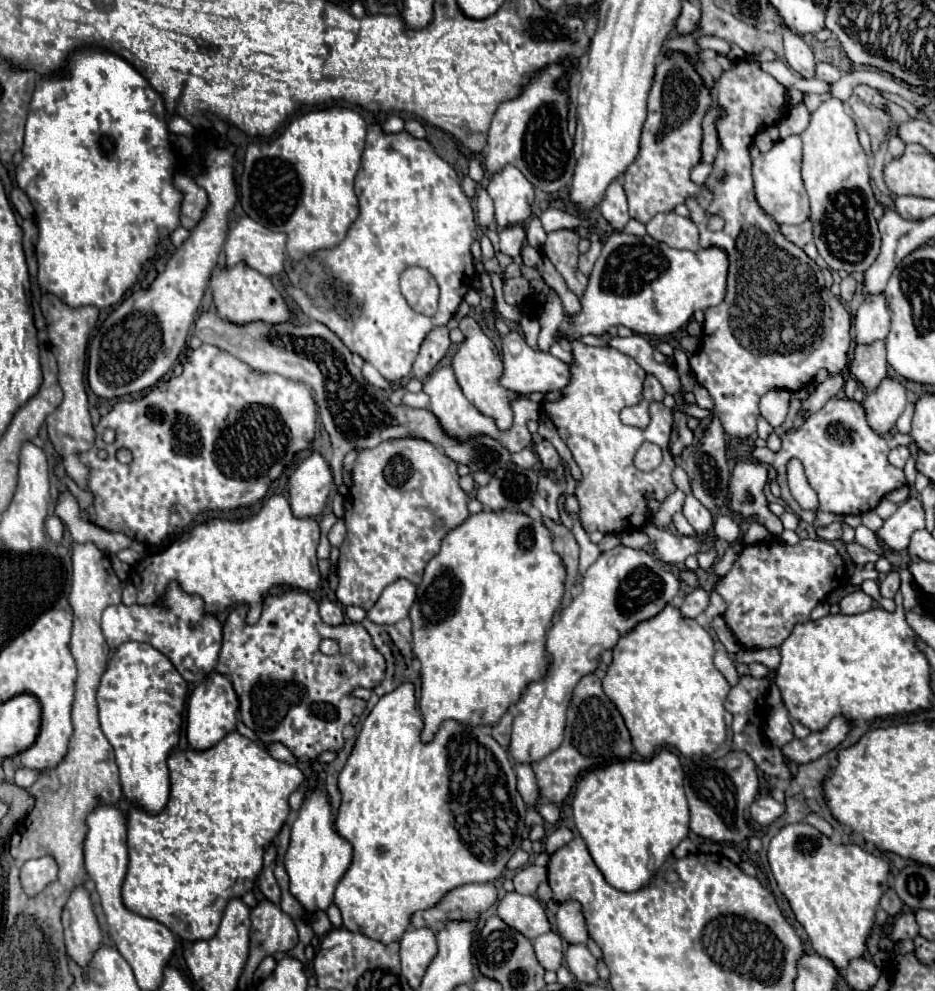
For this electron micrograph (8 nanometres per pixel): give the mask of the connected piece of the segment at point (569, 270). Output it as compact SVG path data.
M557 230L547 234L547 242L543 246L543 254L555 264L559 274L565 278L567 286L581 298L585 286L587 286L587 276L583 276L577 270L577 258L579 258L579 236L573 230Z

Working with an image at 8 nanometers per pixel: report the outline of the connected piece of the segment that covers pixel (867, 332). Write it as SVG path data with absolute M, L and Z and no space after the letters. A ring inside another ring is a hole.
M867 296L855 314L857 344L869 344L885 340L889 334L889 312L885 308L885 296Z

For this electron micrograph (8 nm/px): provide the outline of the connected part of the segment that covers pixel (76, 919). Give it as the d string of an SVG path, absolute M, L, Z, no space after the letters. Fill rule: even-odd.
M75 888L67 900L63 908L63 928L69 958L85 968L103 944L103 934L85 888Z

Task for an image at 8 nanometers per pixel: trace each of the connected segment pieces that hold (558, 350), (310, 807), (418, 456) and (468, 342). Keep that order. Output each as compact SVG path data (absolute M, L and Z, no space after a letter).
M567 340L563 342L553 342L553 346L549 348L549 354L553 354L555 358L563 360L563 362L571 362L573 360L573 352L571 352L571 344Z
M309 790L299 810L297 820L291 826L291 842L285 854L285 868L289 874L289 890L311 916L319 910L327 910L333 902L333 892L345 870L351 866L353 848L333 830L333 818L329 810L329 798L323 790Z
M387 440L377 448L359 452L353 466L353 484L345 496L347 536L341 544L341 556L337 562L337 600L343 606L359 606L369 610L385 586L393 584L395 580L405 578L413 584L419 584L427 562L439 552L443 536L469 518L467 502L469 494L465 494L459 486L457 464L449 460L437 446L425 440Z
M465 316L461 322L459 322L459 328L461 332L465 334L465 342L461 344L459 352L453 356L453 370L455 370L455 376L457 376L457 382L463 390L463 394L467 396L467 400L485 416L493 418L497 428L501 432L509 430L511 424L513 424L513 412L511 412L511 402L517 400L521 394L513 392L513 390L507 390L501 386L501 374L503 374L503 362L501 362L501 356L495 348L495 344L483 334L483 330L479 328L477 320L471 318L471 316Z

